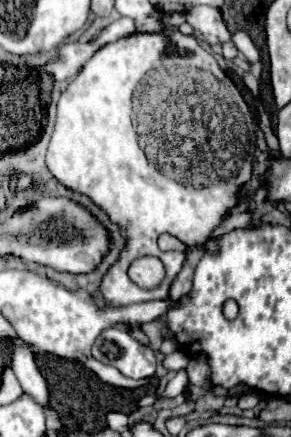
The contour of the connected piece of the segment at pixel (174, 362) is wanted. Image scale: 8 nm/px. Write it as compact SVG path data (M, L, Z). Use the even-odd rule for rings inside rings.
M176 351L174 355L166 355L164 365L166 365L168 369L172 369L172 371L180 371L180 369L186 369L188 359L190 359L190 357L188 357L184 351Z

